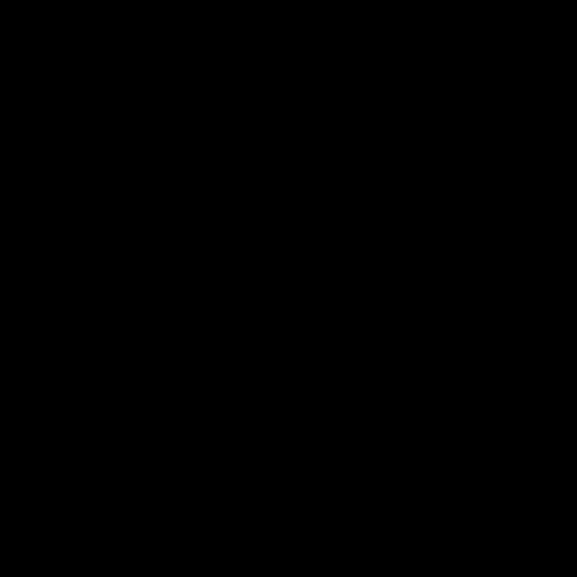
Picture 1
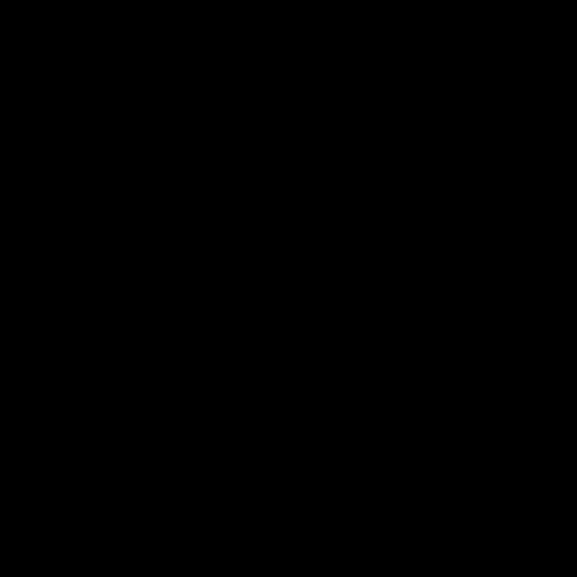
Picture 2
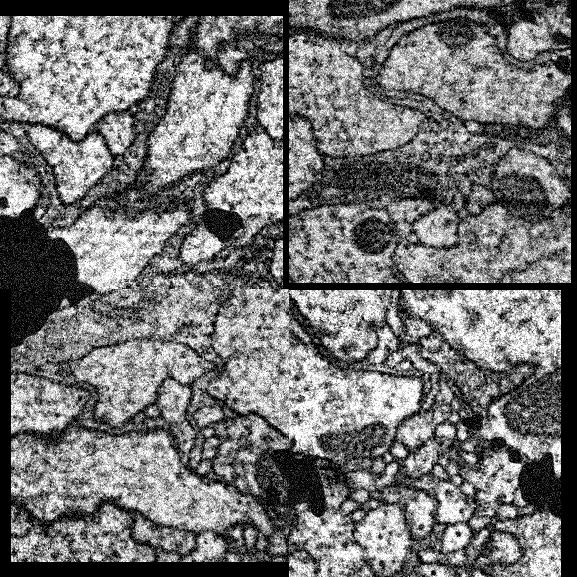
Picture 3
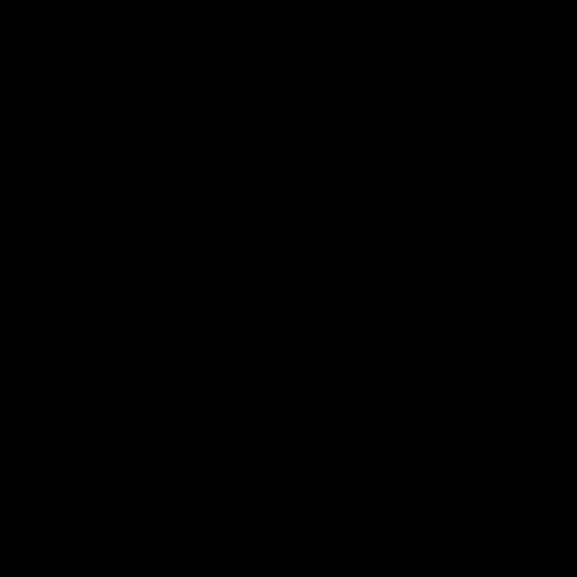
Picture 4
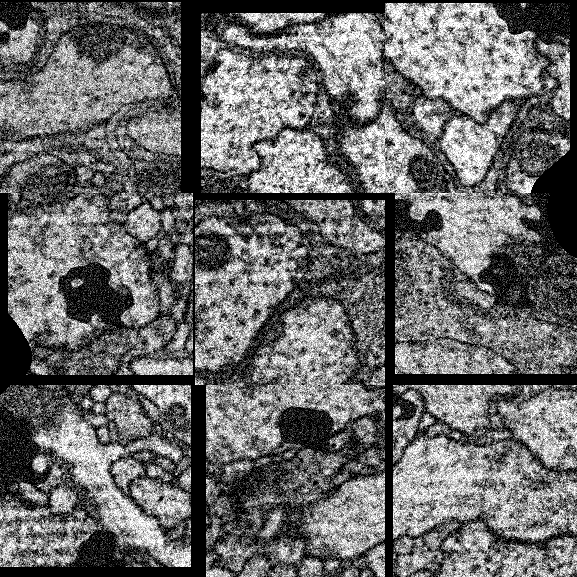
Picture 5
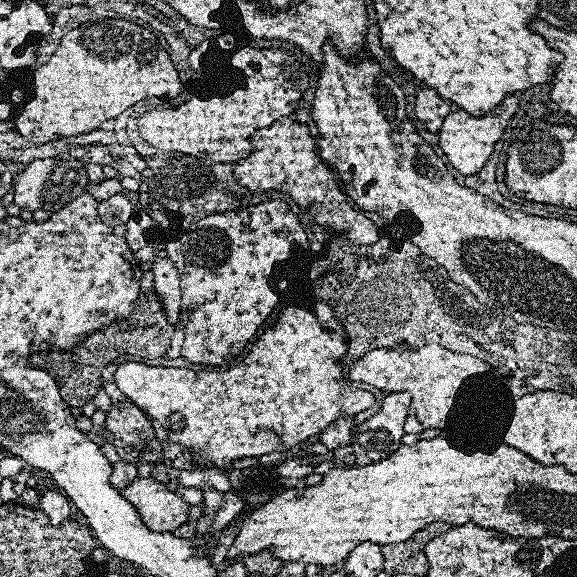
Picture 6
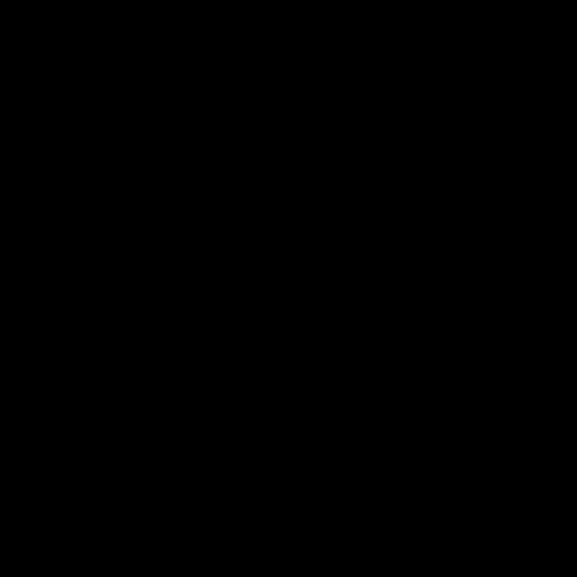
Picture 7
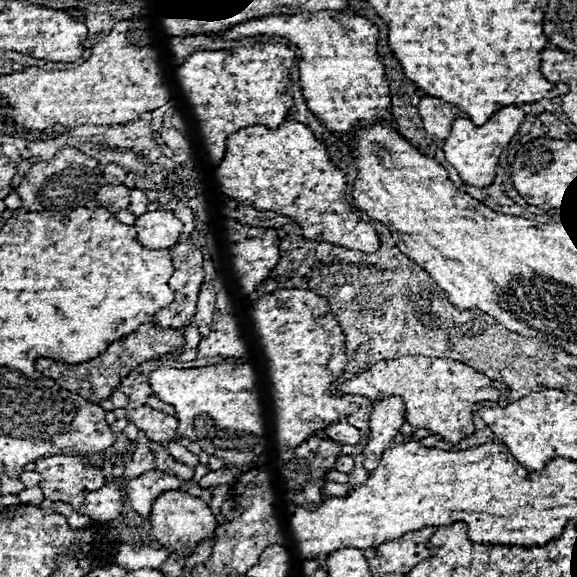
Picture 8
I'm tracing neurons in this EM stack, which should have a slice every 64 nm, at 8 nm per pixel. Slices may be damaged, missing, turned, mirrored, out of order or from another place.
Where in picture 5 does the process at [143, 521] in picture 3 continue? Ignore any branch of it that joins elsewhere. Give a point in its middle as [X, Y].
[414, 553]

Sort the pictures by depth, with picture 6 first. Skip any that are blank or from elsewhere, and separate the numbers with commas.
6, 5, 8, 3

